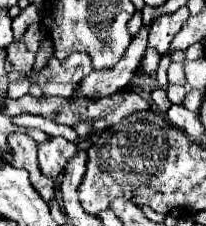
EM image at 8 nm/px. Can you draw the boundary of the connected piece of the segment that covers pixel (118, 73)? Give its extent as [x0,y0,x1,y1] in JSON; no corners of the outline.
[73,28,147,100]

